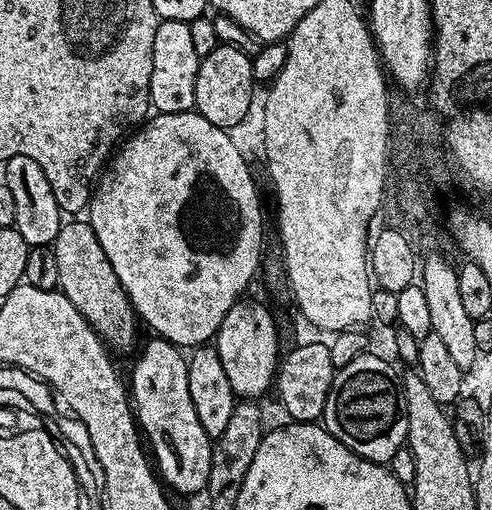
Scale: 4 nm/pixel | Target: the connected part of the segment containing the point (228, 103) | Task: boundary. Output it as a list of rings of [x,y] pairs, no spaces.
[[[220,44],[213,54],[202,57],[197,70],[194,111],[203,115],[214,126],[234,130],[251,108],[251,91],[257,81],[251,69],[252,57],[232,44]]]

